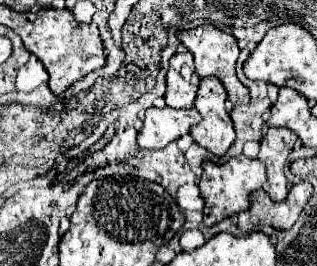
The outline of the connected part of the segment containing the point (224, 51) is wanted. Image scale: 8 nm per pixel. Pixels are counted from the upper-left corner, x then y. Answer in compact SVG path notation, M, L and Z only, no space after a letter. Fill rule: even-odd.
M199 26L195 30L177 32L177 38L195 56L195 72L201 78L207 78L207 76L219 78L223 82L225 90L227 90L227 98L235 106L237 104L249 104L249 90L235 76L235 62L237 62L237 56L239 56L239 46L237 46L237 40L231 34L225 34L215 26Z

